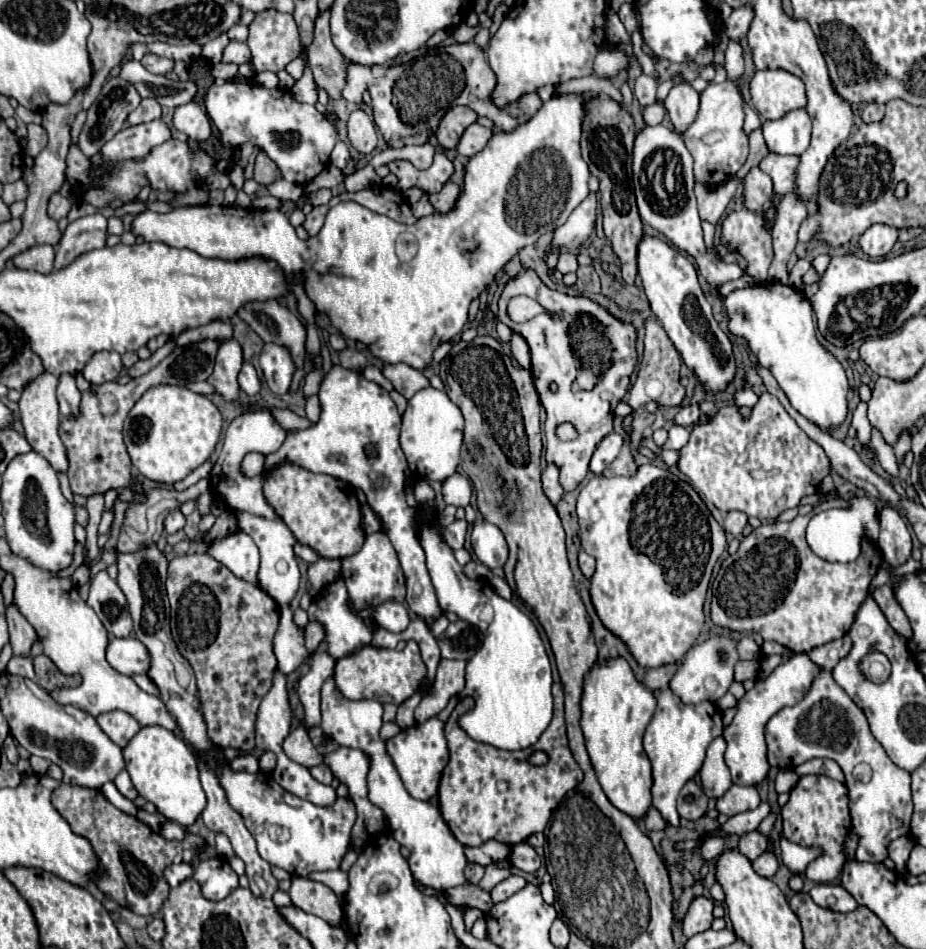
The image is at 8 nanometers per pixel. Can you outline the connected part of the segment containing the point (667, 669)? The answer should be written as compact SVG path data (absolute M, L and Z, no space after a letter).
M671 663L671 665L661 665L655 669L649 669L643 683L645 687L649 687L651 691L655 689L665 689L671 681L671 677L675 675L675 669L679 669L679 663Z

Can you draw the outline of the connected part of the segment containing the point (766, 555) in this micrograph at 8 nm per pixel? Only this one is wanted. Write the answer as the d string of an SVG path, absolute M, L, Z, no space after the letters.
M813 513L805 517L799 515L789 523L775 521L761 525L741 541L741 547L735 555L729 555L723 561L715 585L715 595L711 601L711 619L715 625L739 633L757 631L765 641L781 643L795 653L811 651L813 647L825 645L833 639L841 639L849 631L857 609L869 595L869 583L875 577L877 569L881 567L883 555L877 549L877 545L867 543L867 547L861 549L861 555L855 561L849 563L823 561L811 551L811 547L805 541L805 529L811 517Z

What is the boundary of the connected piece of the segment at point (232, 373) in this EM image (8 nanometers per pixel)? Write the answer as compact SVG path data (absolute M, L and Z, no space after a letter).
M235 339L221 341L217 359L215 359L215 367L207 383L213 385L215 391L229 403L235 403L239 399L237 375L241 371L241 365L243 365L243 357L241 357L239 343Z

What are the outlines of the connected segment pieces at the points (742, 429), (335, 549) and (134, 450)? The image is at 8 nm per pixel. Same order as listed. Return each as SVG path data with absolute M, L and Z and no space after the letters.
M763 393L759 397L759 403L753 407L749 419L741 419L737 407L725 407L719 409L707 423L697 423L689 443L679 451L677 467L719 511L737 509L761 521L775 521L783 511L795 507L805 495L813 495L823 477L831 471L825 451L799 429L799 425L771 393Z
M285 463L265 473L265 499L275 513L293 531L299 543L309 545L325 559L343 559L363 547L365 533L361 529L361 505L355 489L329 475L317 475L303 467Z
M157 385L129 411L123 427L123 439L133 467L147 479L157 483L175 483L185 479L193 469L203 465L221 435L221 413L199 393L177 385Z

